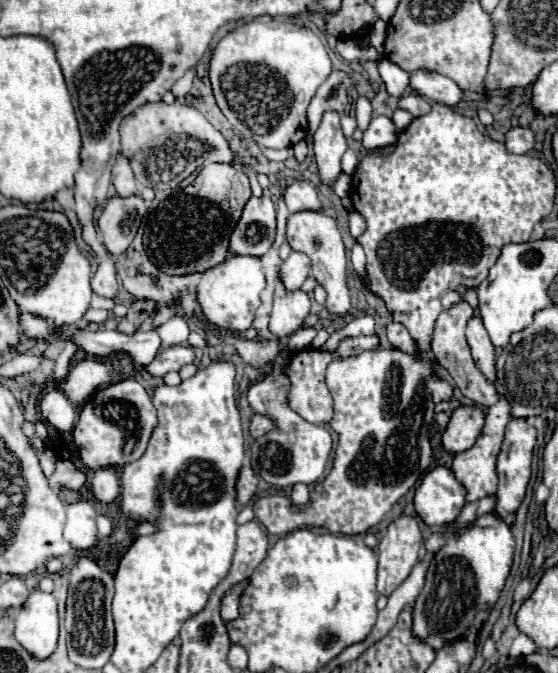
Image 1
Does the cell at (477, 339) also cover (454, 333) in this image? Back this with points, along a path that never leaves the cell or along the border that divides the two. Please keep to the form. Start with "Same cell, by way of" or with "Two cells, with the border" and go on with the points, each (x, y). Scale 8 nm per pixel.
Two cells, with the border (477, 312), (475, 317), (469, 318), (468, 324), (465, 326), (465, 336), (467, 337), (476, 367), (478, 367), (489, 382), (497, 385)

